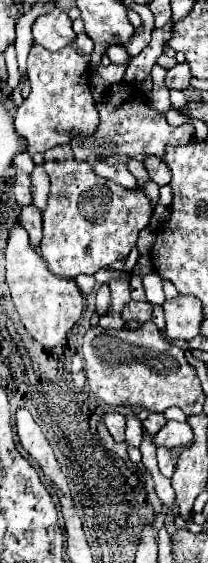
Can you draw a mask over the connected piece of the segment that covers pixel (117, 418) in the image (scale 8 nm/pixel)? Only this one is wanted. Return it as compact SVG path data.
M115 411L107 413L105 425L107 425L107 429L115 441L125 441L125 417L121 413L115 413Z

